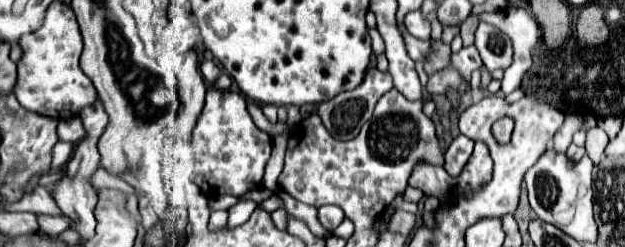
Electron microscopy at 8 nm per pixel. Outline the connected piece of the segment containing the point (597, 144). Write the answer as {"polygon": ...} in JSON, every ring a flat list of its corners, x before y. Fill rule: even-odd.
{"polygon":[[595,126,595,128,591,128,589,132,587,132,587,144,585,144,585,148,587,148,587,154,589,154,589,158,593,158,593,162,597,164,599,162,599,158,601,158,601,150,603,150,603,146,607,144,607,134,599,128,599,126]]}

